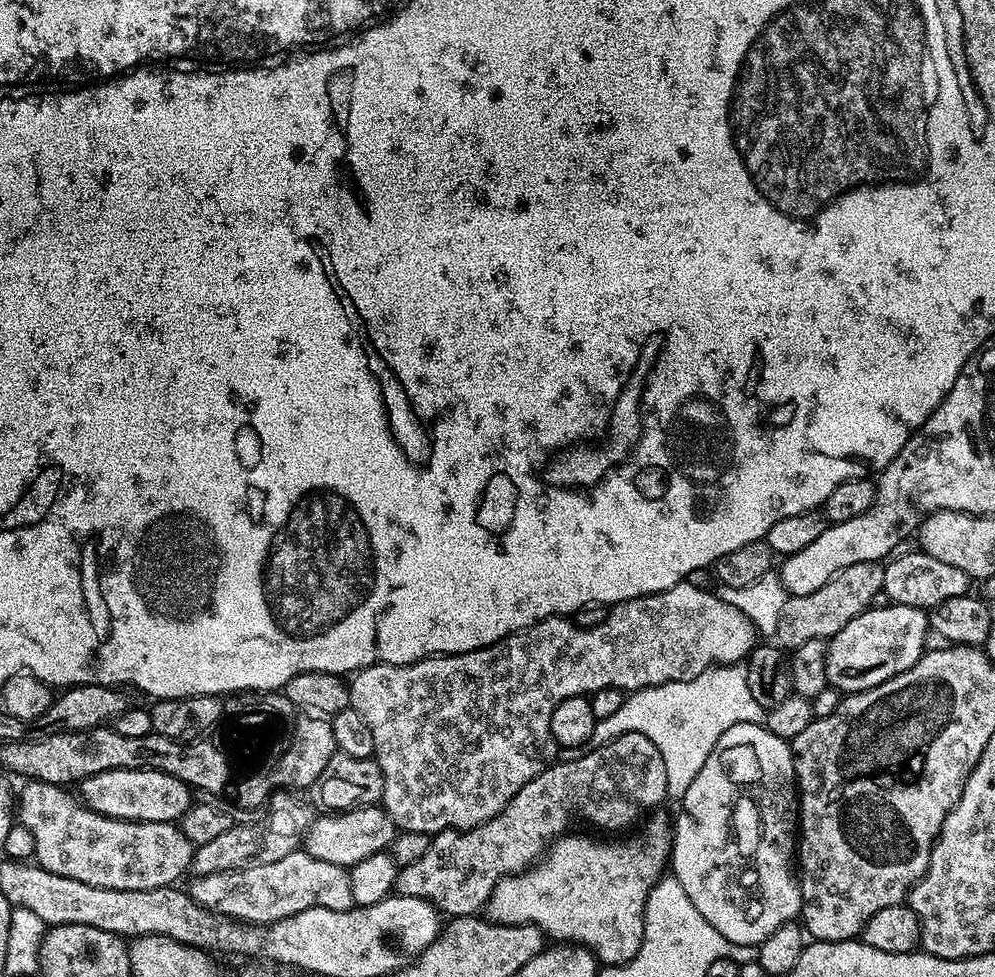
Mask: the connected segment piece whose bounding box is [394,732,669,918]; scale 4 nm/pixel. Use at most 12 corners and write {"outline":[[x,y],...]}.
{"outline":[[627,732],[545,768],[477,828],[435,833],[395,895],[475,916],[572,820],[624,834],[668,799]]}

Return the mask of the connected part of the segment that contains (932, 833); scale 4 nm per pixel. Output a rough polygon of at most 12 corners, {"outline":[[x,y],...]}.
{"outline":[[920,668],[794,737],[802,928],[928,869],[964,768]]}

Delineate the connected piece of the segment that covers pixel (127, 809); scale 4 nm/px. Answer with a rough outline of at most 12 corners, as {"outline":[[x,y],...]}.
{"outline":[[153,768],[79,781],[84,807],[115,820],[170,824],[193,789]]}

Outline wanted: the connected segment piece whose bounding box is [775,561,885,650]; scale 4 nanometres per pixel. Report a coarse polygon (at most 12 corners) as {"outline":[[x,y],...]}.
{"outline":[[879,561],[840,572],[814,594],[789,595],[779,647],[828,640],[873,607]]}

